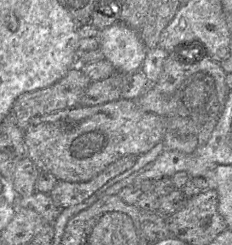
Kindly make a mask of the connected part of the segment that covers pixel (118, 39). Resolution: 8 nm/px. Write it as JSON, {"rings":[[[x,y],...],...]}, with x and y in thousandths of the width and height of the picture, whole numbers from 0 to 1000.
{"rings":[[[522,82],[431,122],[427,200],[500,290],[543,302],[608,282],[638,204],[603,147]]]}

